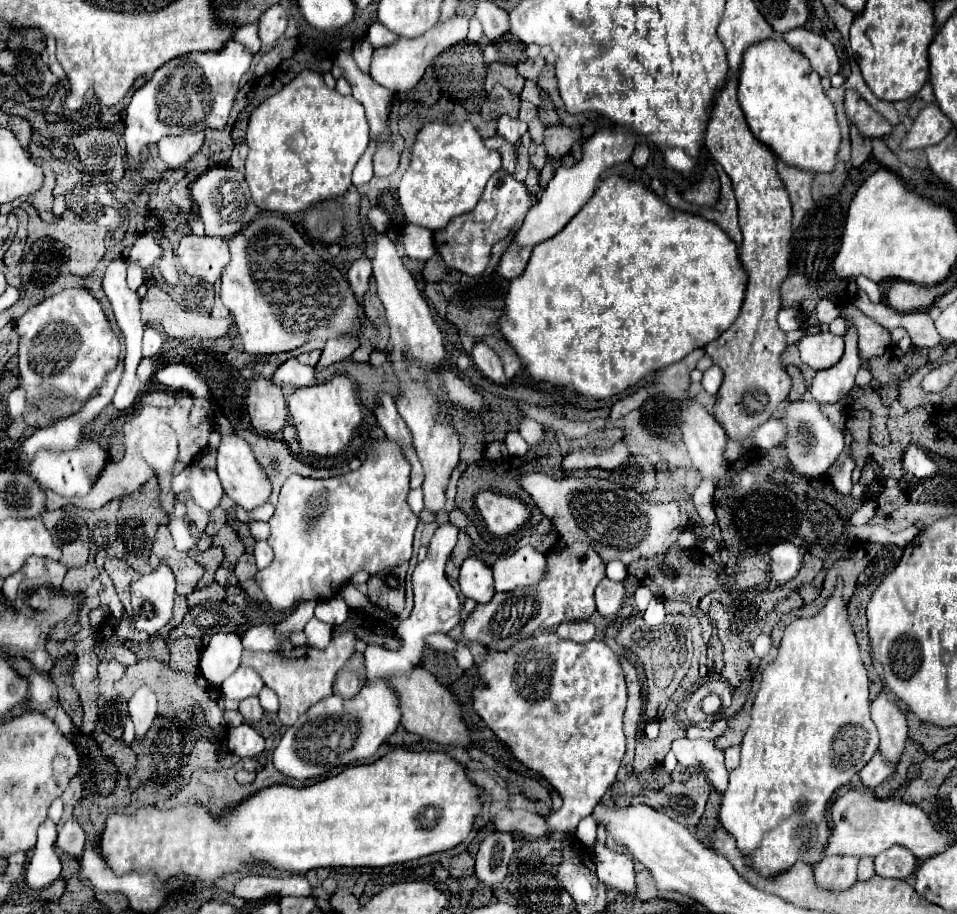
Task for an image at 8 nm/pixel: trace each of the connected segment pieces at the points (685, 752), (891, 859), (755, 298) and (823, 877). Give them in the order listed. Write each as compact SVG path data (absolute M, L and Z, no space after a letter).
M678 738L672 744L672 752L684 767L700 766L706 772L710 784L720 792L728 786L728 770L724 766L724 750L708 740Z
M892 846L874 858L876 874L882 878L900 878L906 880L914 872L916 858L900 846Z
M728 78L716 98L706 126L706 148L726 170L736 192L742 230L740 260L748 272L748 288L740 316L704 350L712 362L724 370L724 382L716 396L714 416L732 440L740 442L744 448L752 448L752 444L748 444L748 432L772 418L778 404L784 402L790 392L790 376L780 364L780 354L788 344L776 318L782 306L780 284L790 274L792 210L788 192L774 168L776 156L768 146L760 146L754 134L746 128L736 90L738 80Z
M826 856L814 868L814 884L820 890L842 892L856 882L856 866L858 866L858 858Z

